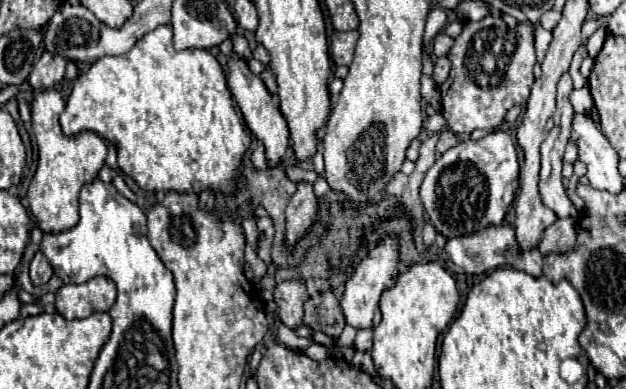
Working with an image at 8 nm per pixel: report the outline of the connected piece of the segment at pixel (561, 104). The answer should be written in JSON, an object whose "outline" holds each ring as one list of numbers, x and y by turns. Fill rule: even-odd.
{"outline":[[562,74,560,82,558,82,558,98,556,98,556,112,554,112,554,128,546,134,542,146,540,146,540,156,542,156,542,168,540,168,540,180,538,180,538,192,540,192,540,200,544,206,548,206,550,210,556,212,558,218,566,218,570,214,578,216,574,204,570,202,564,184,562,184,562,158,564,158,564,148,570,140,572,134,572,118,574,118,574,110,570,104,570,94,572,94,574,86,572,86,572,78,570,74]]}

